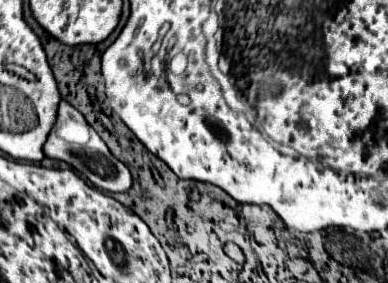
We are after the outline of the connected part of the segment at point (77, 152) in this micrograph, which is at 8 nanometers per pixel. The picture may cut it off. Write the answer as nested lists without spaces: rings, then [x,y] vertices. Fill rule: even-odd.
[[[60,101],[58,107],[58,123],[56,127],[50,131],[48,141],[44,143],[44,153],[50,159],[56,161],[64,161],[68,165],[72,165],[80,175],[84,175],[94,187],[104,189],[104,191],[128,191],[132,187],[132,175],[128,171],[128,167],[124,163],[120,163],[110,149],[106,147],[106,143],[100,139],[100,135],[86,123],[86,119],[82,117],[80,111],[76,111],[70,103]],[[58,127],[70,127],[70,135],[64,135],[58,131]]]

